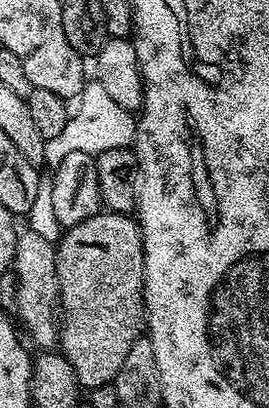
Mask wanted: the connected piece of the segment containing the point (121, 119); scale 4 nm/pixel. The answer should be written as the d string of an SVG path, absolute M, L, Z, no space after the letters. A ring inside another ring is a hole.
M98 82L84 83L83 93L77 98L73 111L67 117L65 130L61 130L57 138L49 138L45 142L43 164L54 170L69 154L89 154L96 157L105 150L131 148L135 142L136 127L136 117L117 106L117 102L113 102L112 96L105 91L105 86Z

